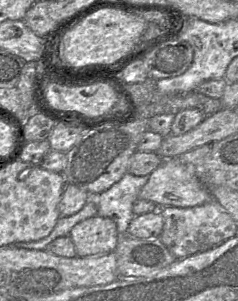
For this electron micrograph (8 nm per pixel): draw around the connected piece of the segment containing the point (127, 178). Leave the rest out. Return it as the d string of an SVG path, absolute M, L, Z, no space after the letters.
M127 172L118 182L100 194L89 194L89 202L95 202L98 216L111 218L119 235L127 235L130 222L135 217L133 204L147 183L148 176L135 176Z

